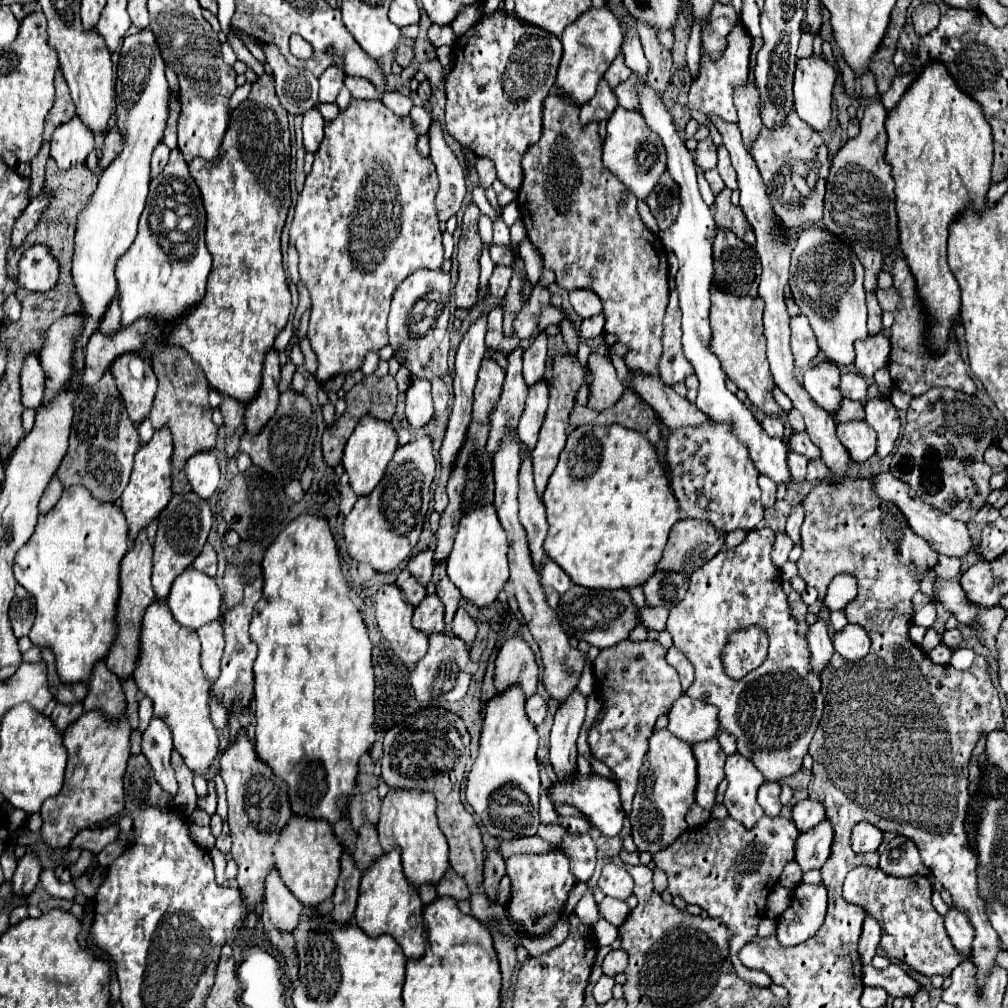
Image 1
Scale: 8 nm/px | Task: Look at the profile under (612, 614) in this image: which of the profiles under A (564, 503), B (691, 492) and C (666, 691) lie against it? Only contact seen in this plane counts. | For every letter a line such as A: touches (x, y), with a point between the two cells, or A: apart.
A: touches (598, 588)
B: apart
C: touches (613, 646)

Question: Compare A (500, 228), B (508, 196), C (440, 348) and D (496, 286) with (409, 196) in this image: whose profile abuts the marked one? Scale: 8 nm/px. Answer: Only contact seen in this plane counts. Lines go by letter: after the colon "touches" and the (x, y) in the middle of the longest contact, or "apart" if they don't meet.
A: apart
B: apart
C: touches (393, 295)
D: apart

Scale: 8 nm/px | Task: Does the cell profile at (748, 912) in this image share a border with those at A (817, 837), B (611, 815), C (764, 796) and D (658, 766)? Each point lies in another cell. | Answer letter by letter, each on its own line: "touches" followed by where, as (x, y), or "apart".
A: touches (794, 846)
B: apart
C: touches (771, 816)
D: touches (672, 842)

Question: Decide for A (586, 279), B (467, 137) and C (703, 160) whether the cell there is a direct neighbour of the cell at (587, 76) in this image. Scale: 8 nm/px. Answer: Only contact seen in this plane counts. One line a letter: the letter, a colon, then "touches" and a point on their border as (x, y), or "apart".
A: touches (568, 96)
B: touches (559, 62)
C: apart

